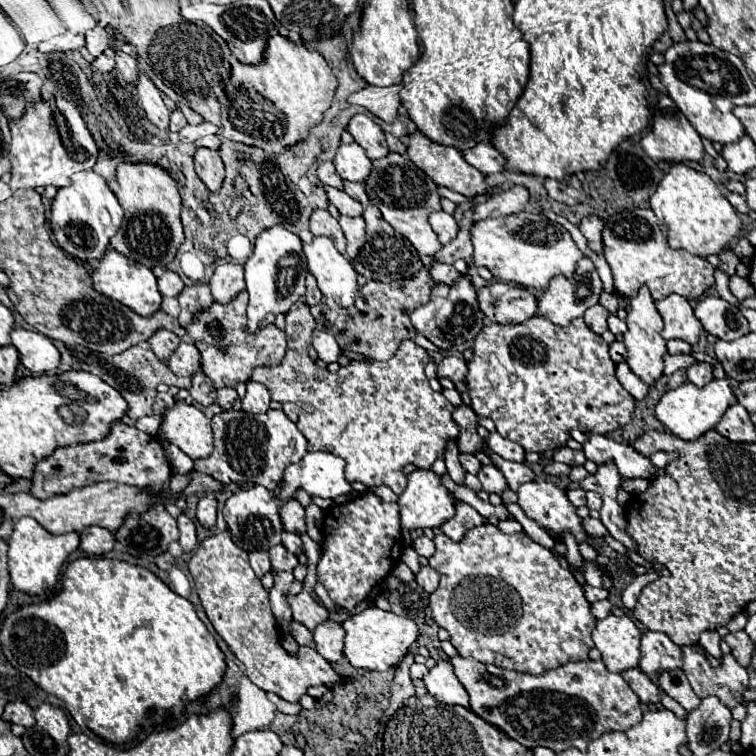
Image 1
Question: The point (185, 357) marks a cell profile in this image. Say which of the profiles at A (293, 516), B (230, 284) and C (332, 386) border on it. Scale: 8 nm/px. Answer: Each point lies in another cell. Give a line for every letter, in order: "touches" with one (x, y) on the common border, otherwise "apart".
A: apart
B: apart
C: apart

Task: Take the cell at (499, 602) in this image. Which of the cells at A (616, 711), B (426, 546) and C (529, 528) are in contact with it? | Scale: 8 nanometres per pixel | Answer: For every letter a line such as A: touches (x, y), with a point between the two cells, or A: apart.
A: touches (519, 671)
B: touches (434, 547)
C: touches (536, 541)

